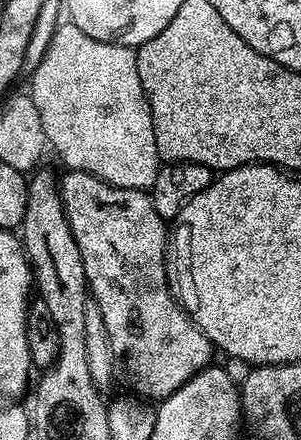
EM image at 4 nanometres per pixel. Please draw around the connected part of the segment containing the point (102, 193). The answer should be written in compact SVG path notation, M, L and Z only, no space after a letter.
M69 169L64 173L66 175L62 174L59 179L61 200L75 245L79 245L79 257L83 261L89 290L102 309L104 324L111 337L116 374L133 390L130 392L142 400L160 401L171 397L175 389L187 385L191 377L214 362L215 348L185 312L171 286L171 271L167 266L166 220L155 213L152 194L116 187L86 171Z

